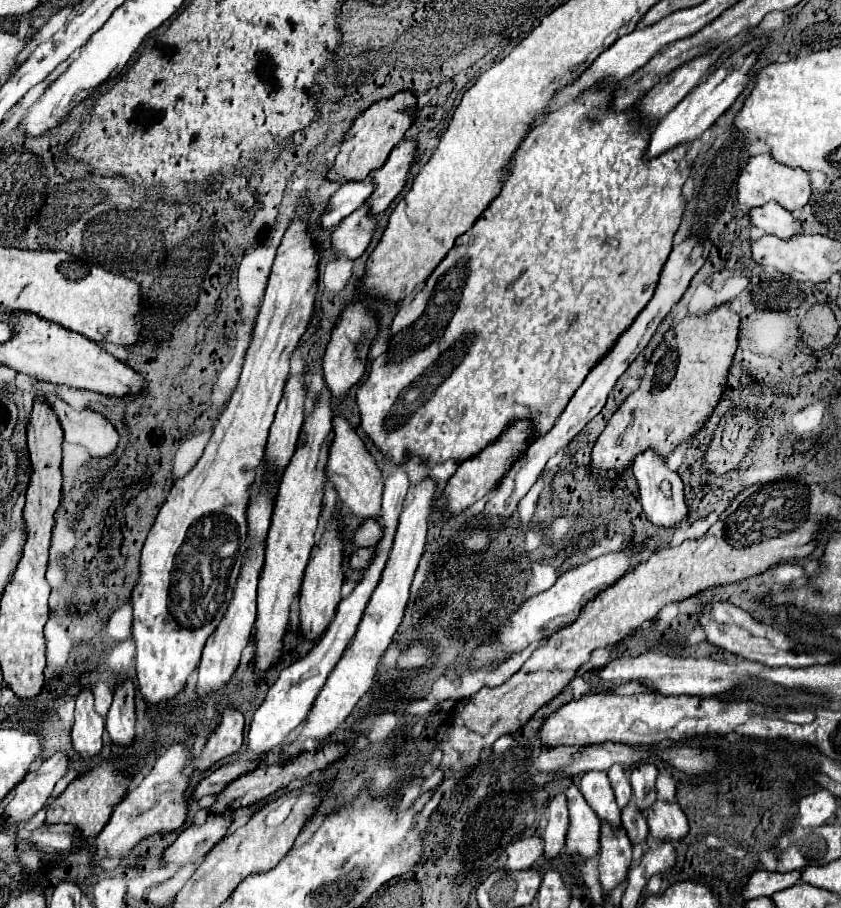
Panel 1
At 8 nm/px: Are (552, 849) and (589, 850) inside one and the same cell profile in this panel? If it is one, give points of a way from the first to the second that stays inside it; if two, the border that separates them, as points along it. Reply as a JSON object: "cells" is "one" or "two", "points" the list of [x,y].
{"cells":"two","points":[[564,793],[567,798],[567,807],[569,810],[570,821],[567,836],[565,837],[564,848]]}

